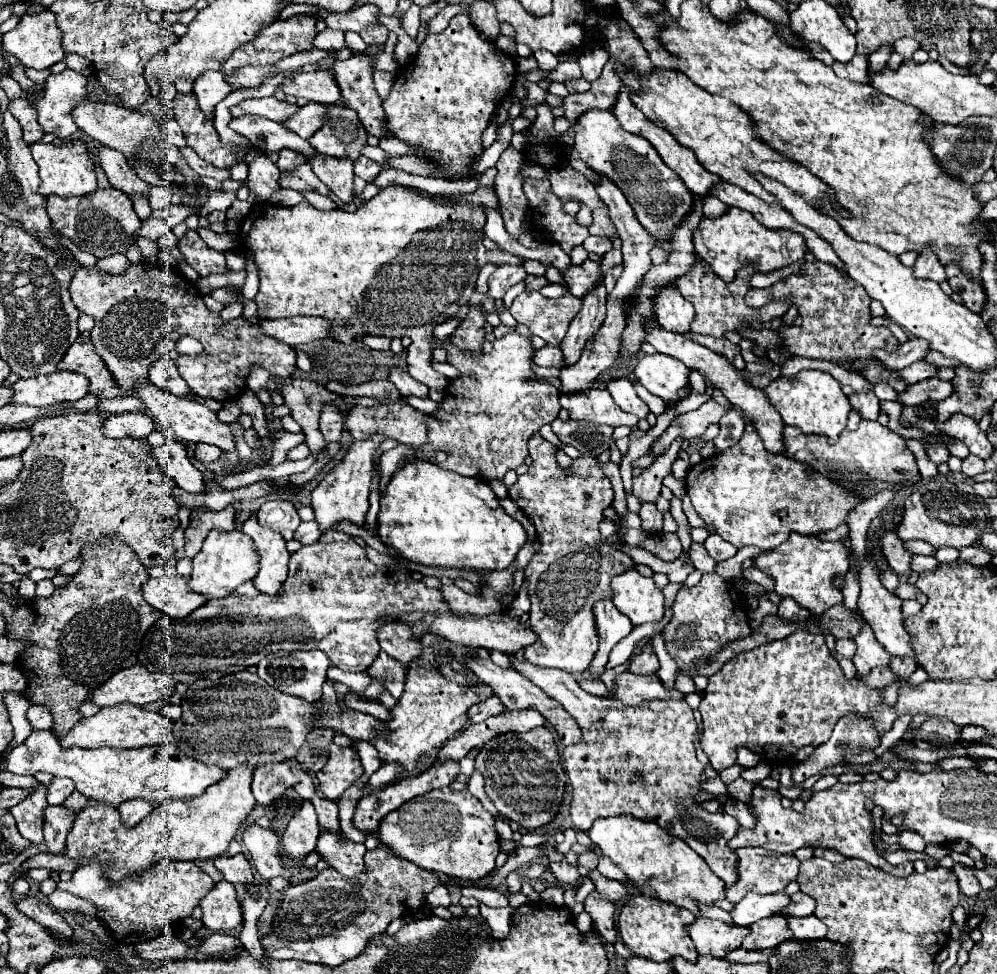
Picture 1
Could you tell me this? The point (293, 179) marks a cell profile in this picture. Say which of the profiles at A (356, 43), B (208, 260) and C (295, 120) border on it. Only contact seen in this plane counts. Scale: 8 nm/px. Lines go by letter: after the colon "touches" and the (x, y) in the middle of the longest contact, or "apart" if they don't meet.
A: apart
B: apart
C: apart

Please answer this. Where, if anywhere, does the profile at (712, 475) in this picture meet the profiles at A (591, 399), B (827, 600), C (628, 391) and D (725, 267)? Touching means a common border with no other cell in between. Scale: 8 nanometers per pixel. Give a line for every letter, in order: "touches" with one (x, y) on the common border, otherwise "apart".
A: apart
B: touches (787, 538)
C: apart
D: apart

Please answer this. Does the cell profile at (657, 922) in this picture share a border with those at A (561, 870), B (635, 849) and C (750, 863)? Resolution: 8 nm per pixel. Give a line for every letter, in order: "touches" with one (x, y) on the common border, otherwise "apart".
A: apart
B: touches (679, 906)
C: apart

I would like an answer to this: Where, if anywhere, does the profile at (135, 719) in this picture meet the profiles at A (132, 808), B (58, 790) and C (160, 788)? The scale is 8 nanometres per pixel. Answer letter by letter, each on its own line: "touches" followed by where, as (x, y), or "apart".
A: apart
B: apart
C: touches (113, 748)

